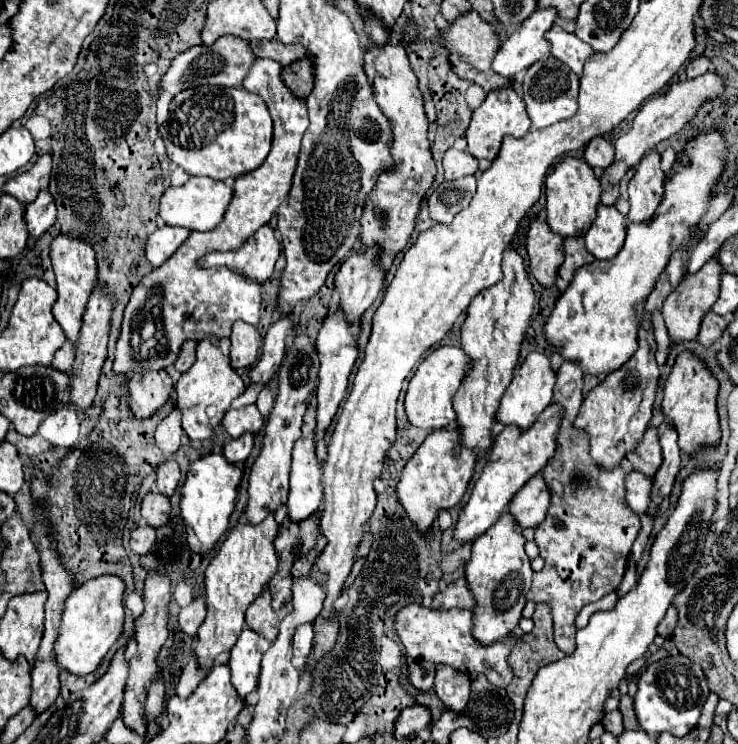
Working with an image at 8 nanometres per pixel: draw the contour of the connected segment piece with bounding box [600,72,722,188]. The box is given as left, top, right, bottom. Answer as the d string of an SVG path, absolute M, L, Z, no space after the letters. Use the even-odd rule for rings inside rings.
M706 72L694 80L686 80L686 82L676 82L668 88L668 92L664 92L662 96L656 96L652 100L648 100L640 112L636 114L634 122L632 122L632 128L622 134L616 142L614 142L614 148L616 148L616 156L614 156L614 162L612 166L608 166L608 170L604 170L604 174L600 176L600 182L602 182L602 188L618 188L620 186L620 180L622 176L626 174L626 170L634 168L640 158L644 156L644 152L648 152L650 148L654 148L658 142L670 138L672 134L680 132L684 128L684 124L688 120L692 120L692 116L696 114L698 106L710 98L716 98L718 94L722 92L722 80L714 74L714 72Z

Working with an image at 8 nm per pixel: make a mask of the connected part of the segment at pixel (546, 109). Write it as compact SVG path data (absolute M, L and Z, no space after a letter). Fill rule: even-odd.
M548 56L548 58L532 64L524 76L522 88L524 88L526 110L528 110L528 116L532 118L532 130L540 130L540 128L556 124L560 120L568 120L578 110L576 94L580 88L580 78L572 70L568 70L568 66L558 62L556 58Z

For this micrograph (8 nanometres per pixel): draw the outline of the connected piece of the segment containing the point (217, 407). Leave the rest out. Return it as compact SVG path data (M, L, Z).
M228 338L200 340L196 348L196 362L176 382L176 394L178 394L176 406L182 410L182 428L190 440L206 440L214 436L214 430L210 426L218 426L224 412L230 408L232 400L246 390L242 378L230 366L228 348L230 348Z

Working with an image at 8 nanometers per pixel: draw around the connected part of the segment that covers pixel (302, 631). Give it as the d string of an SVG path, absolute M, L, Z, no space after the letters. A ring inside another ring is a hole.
M304 624L300 628L296 628L296 634L294 634L294 656L306 656L312 648L312 638L314 638L314 632L312 632L312 624Z

